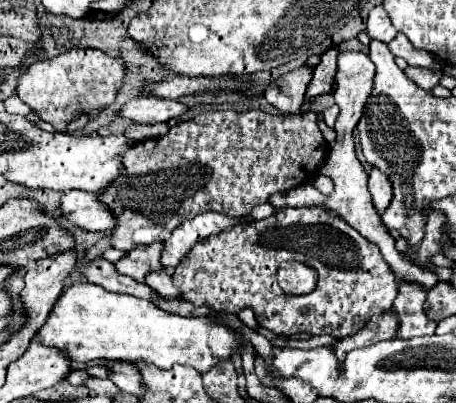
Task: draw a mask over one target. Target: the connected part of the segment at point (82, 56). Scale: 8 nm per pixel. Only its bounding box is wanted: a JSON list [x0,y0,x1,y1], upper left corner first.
[17,49,123,133]

